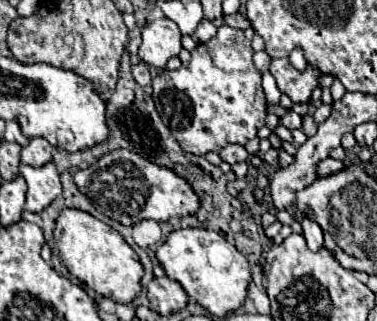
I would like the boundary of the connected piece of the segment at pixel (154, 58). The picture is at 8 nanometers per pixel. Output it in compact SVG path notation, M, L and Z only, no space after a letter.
M161 17L153 21L151 25L143 27L141 31L143 41L139 45L139 59L147 63L149 67L165 69L167 61L175 55L179 55L181 47L181 31L179 27L167 19Z

